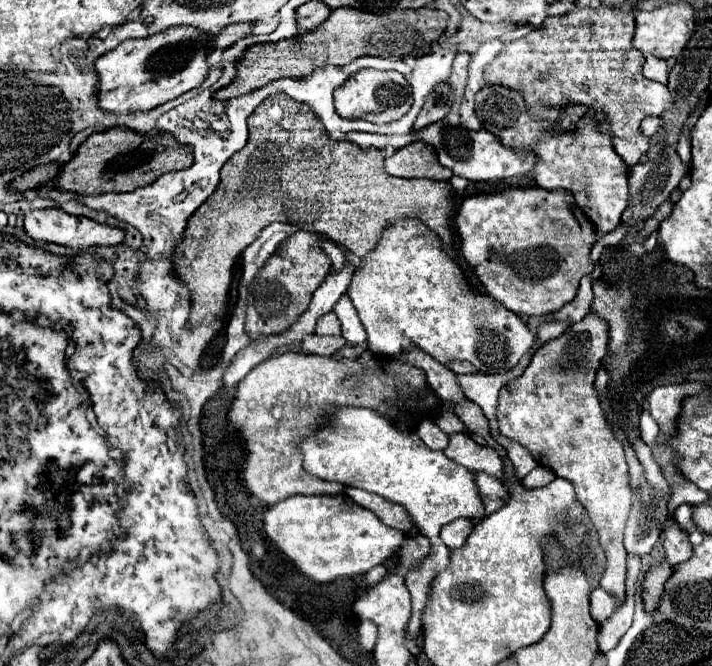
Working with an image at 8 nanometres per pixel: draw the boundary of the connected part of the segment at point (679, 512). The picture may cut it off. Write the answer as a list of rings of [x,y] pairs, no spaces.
[[[681,504],[676,508],[676,512],[674,512],[676,524],[678,524],[684,532],[688,532],[688,534],[696,530],[696,524],[694,524],[694,520],[692,520],[692,508],[694,508],[694,506],[690,506],[690,504]]]

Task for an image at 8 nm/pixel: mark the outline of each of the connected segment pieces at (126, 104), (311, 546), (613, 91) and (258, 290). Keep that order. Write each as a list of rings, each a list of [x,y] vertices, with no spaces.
[[[170,28],[142,40],[124,40],[114,50],[102,54],[94,64],[98,72],[98,106],[104,112],[116,114],[146,112],[200,86],[208,74],[208,38],[210,34],[194,28]]]
[[[346,494],[284,498],[274,506],[270,506],[268,512],[264,514],[264,532],[294,562],[294,566],[314,582],[332,582],[334,578],[340,578],[340,576],[366,574],[370,568],[382,564],[404,540],[402,532],[382,524],[378,516],[354,504]]]
[[[572,8],[564,16],[546,18],[544,24],[530,34],[508,42],[504,50],[496,56],[496,60],[486,68],[486,84],[502,84],[508,88],[518,88],[524,94],[528,112],[538,120],[556,120],[558,110],[568,104],[584,104],[590,112],[602,110],[606,120],[612,122],[614,146],[618,156],[624,158],[626,166],[632,168],[650,148],[650,140],[642,134],[640,122],[646,116],[662,114],[672,106],[672,96],[668,86],[660,82],[652,82],[642,76],[642,52],[634,52],[630,44],[630,36],[634,36],[634,16],[616,8]]]
[[[298,230],[288,236],[258,270],[256,278],[248,286],[246,296],[248,308],[244,328],[252,340],[284,332],[308,308],[314,290],[324,282],[330,270],[330,258],[322,252],[320,240],[326,240],[326,236]]]

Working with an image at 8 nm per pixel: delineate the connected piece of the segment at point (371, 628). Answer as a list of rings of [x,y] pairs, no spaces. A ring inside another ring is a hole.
[[[362,620],[360,626],[356,629],[356,636],[358,636],[358,642],[364,650],[372,650],[374,644],[376,644],[376,638],[378,638],[378,628],[374,622],[368,622],[368,620]]]

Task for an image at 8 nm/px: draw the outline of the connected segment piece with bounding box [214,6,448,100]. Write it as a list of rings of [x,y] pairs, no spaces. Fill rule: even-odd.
[[[352,8],[332,10],[330,16],[314,30],[298,34],[288,40],[278,40],[274,44],[252,44],[244,56],[236,62],[234,80],[220,88],[214,98],[230,100],[248,92],[254,92],[278,78],[306,78],[314,68],[324,66],[346,66],[360,56],[380,56],[380,58],[406,58],[424,56],[432,52],[432,44],[440,38],[448,22],[448,16],[436,8],[418,8],[406,12],[390,12],[374,16],[368,12],[354,12]]]

